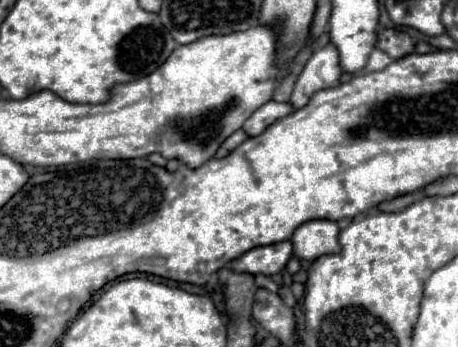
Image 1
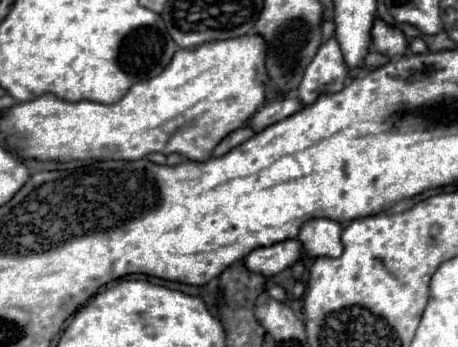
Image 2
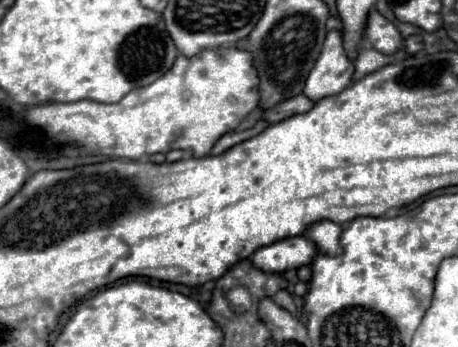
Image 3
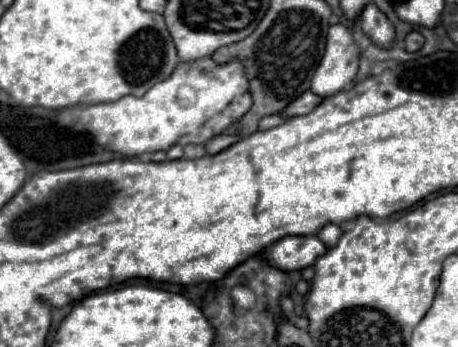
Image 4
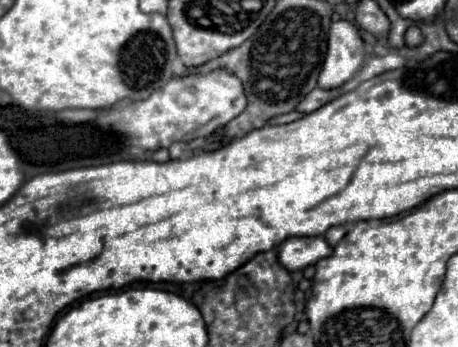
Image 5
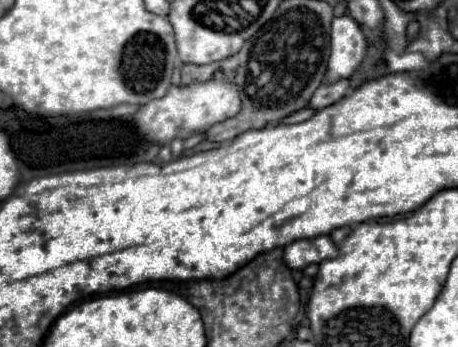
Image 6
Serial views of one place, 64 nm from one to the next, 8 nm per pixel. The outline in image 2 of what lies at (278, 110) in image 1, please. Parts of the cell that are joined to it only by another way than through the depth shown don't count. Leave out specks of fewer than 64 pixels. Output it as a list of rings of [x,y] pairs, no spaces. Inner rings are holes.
[[[296,98],[272,100],[272,102],[264,104],[264,106],[248,120],[248,126],[250,126],[254,132],[260,132],[260,130],[264,130],[266,126],[276,124],[276,122],[292,116],[292,114],[298,112],[300,108],[302,108],[302,104],[300,104]]]

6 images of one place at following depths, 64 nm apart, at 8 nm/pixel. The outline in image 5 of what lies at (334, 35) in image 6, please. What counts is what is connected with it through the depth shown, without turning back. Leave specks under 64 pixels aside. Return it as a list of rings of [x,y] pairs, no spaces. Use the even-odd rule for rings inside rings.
[[[332,22],[328,34],[328,52],[318,76],[318,88],[334,90],[348,82],[364,60],[364,42],[358,30],[346,22]]]

